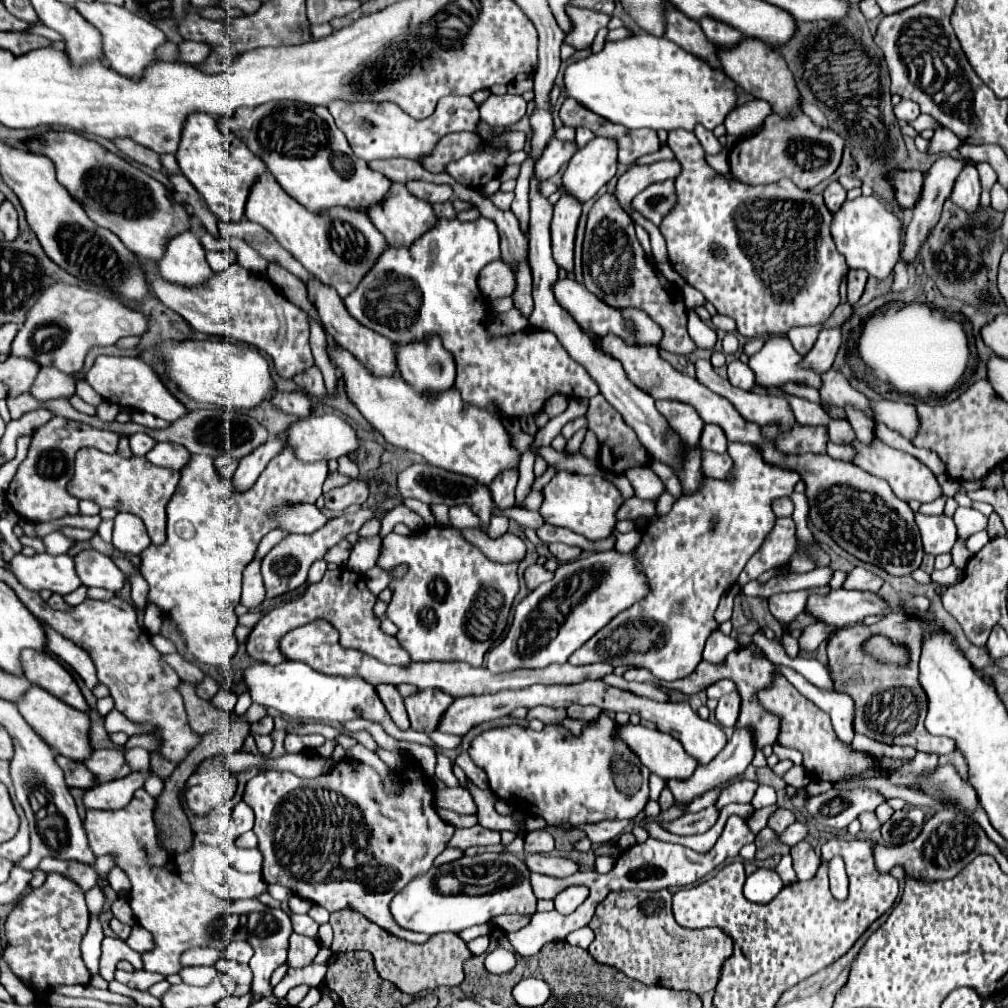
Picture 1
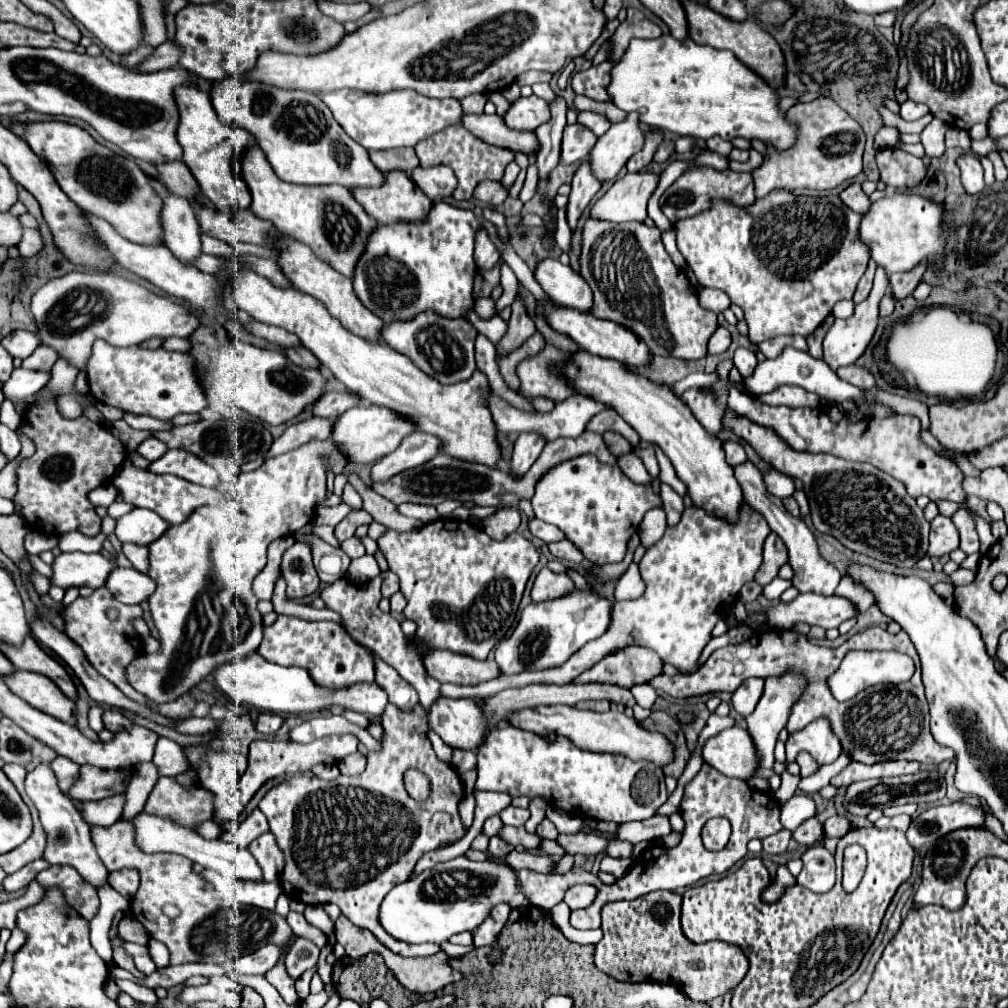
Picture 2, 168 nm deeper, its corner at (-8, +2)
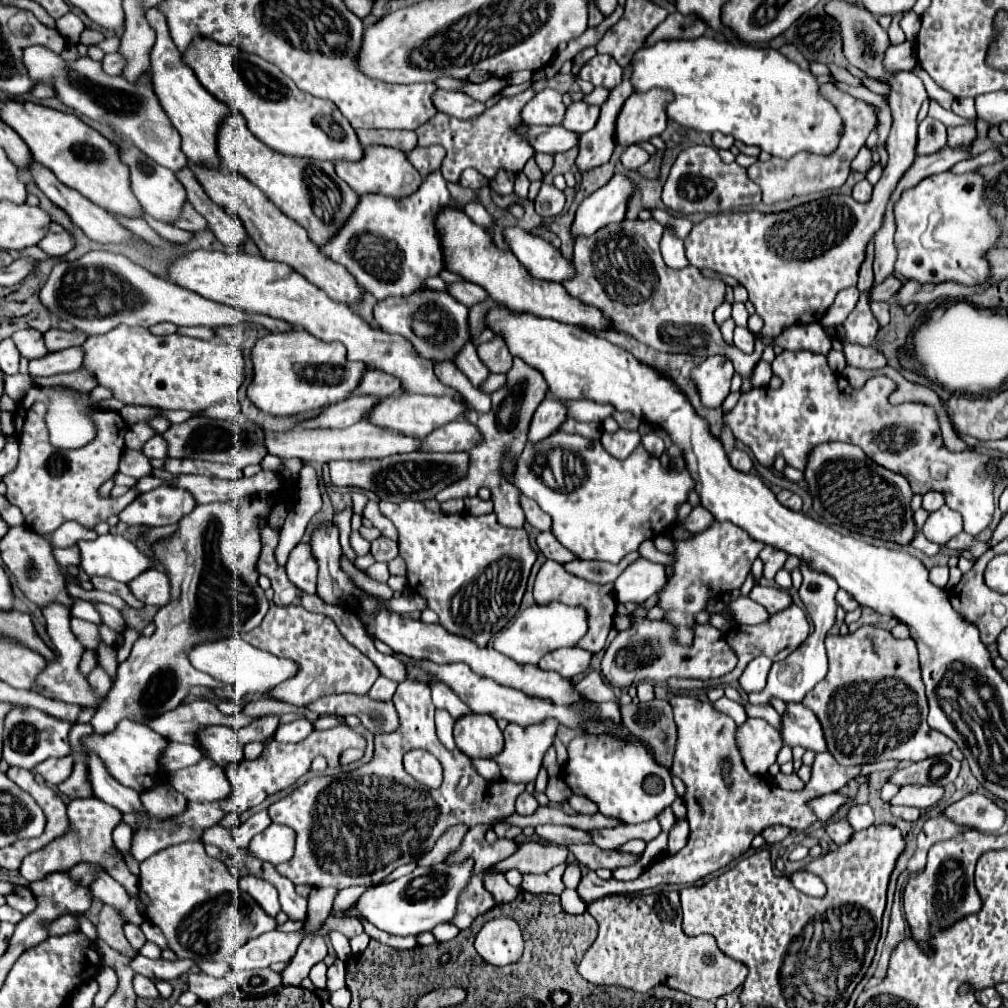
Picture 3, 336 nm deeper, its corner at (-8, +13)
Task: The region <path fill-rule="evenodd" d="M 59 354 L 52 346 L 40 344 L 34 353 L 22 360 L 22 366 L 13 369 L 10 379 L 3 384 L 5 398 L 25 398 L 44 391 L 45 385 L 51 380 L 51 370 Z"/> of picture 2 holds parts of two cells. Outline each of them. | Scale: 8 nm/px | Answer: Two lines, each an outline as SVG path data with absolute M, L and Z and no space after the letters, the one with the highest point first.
M40 344L30 357L22 360L21 368L35 371L51 371L58 359L59 354L52 346Z
M13 369L10 379L3 384L5 398L25 398L44 391L45 385L51 380L51 371L35 371L33 369Z

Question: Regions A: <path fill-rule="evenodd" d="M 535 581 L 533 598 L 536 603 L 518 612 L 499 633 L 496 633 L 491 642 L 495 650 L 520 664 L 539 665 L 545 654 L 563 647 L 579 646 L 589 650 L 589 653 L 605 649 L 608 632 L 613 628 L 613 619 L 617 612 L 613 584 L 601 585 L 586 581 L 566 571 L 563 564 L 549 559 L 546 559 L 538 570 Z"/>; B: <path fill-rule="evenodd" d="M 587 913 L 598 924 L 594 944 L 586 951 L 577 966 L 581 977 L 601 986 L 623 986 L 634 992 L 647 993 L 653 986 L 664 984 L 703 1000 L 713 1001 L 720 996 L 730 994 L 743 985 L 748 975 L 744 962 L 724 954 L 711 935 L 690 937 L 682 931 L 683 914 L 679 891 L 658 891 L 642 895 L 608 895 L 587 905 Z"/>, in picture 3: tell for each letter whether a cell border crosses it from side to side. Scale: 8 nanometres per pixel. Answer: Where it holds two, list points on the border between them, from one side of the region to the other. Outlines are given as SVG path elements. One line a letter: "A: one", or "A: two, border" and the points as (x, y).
A: two, border (536, 603), (557, 600), (583, 607), (587, 612), (588, 626), (577, 645)
B: one

